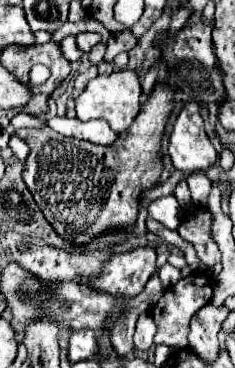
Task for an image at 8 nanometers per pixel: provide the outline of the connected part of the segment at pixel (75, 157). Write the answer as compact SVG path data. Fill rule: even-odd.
M158 82L148 94L136 122L112 146L66 138L50 126L16 130L30 146L24 182L60 238L72 246L84 246L110 230L126 230L136 224L142 192L154 188L162 174L162 136L172 110L174 88Z

